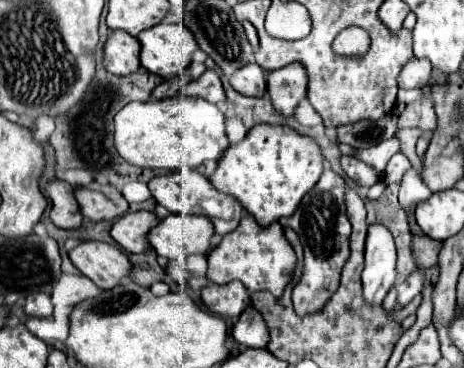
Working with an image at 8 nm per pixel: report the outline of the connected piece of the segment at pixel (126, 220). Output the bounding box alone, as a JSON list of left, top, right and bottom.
[111,211,159,253]

